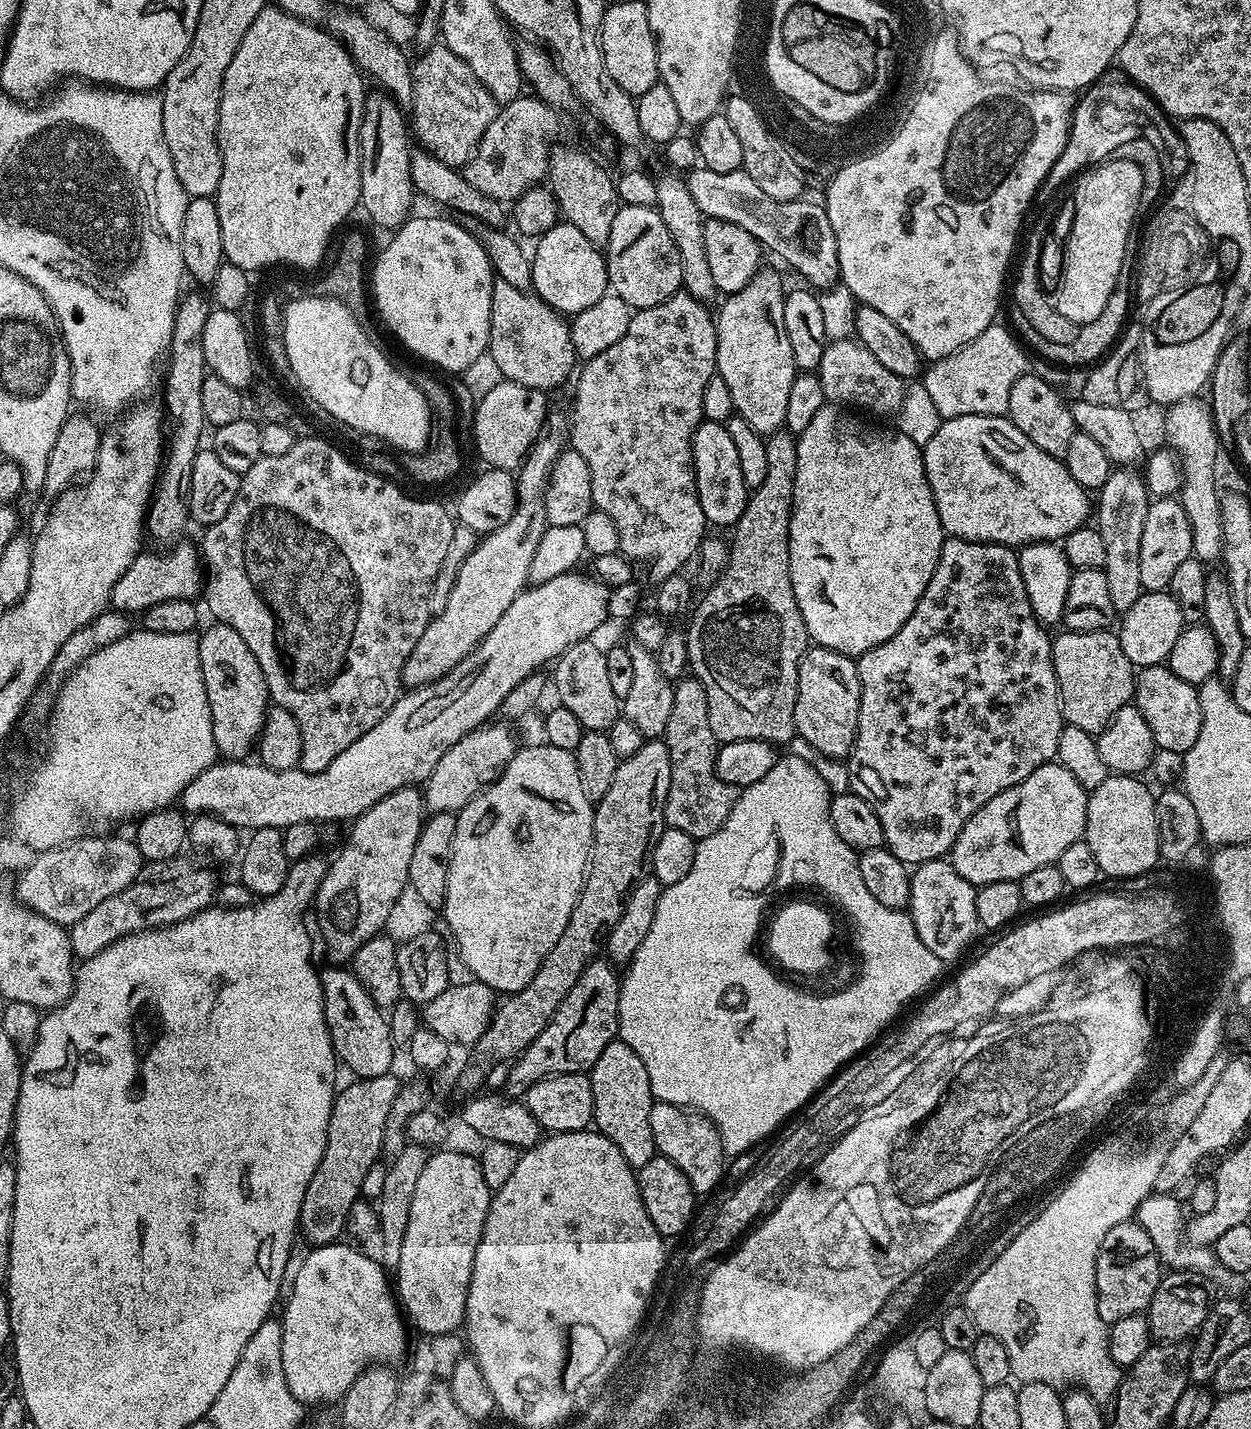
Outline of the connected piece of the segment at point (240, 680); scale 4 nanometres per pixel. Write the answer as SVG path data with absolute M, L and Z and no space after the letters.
M212 622L209 625L205 632L199 633L198 658L200 659L202 678L206 682L206 698L210 702L210 718L212 719L216 750L225 761L244 760L247 752L251 748L253 751L254 745L259 741L260 731L264 729L264 717L268 715L270 697L266 678L262 674L262 666L258 666L258 658L254 658L254 654L250 654L250 646L246 646L246 642L242 642L238 630L219 622Z

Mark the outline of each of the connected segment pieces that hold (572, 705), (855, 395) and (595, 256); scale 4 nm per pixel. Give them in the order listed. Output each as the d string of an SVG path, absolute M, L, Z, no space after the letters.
M591 639L580 640L555 661L552 684L554 692L560 698L561 707L569 709L577 715L585 731L605 732L612 728L614 722L620 718L622 702L611 689L610 678L607 675L605 651L598 648Z
M856 338L833 339L822 354L818 375L826 401L861 413L888 416L892 412L893 415L899 413L904 401L905 381L886 370L886 366L882 366L882 362L878 362L878 358L874 358L874 354L870 354L870 350Z
M557 222L536 241L536 256L531 257L532 286L535 295L551 304L561 314L575 314L586 310L609 291L608 265L602 262L601 249L594 248L590 238L582 235L578 226Z

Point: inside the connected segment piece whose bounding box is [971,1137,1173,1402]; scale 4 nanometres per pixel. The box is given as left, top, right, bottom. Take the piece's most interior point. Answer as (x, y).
(1043, 1309)

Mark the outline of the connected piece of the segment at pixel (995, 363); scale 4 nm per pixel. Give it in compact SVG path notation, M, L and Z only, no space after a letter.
M994 322L974 338L974 342L966 342L954 354L946 358L929 363L922 376L922 387L926 394L930 394L930 399L934 401L941 420L958 418L966 414L982 414L983 416L1007 416L1010 406L1010 388L1014 382L1018 382L1020 376L1025 375L1028 360L1024 357L1024 352L1020 349L1018 341L1012 337L1012 332L1008 328L1003 328L1000 322Z

